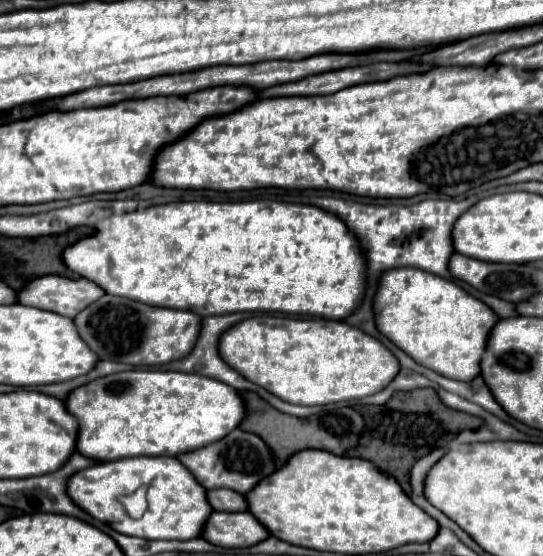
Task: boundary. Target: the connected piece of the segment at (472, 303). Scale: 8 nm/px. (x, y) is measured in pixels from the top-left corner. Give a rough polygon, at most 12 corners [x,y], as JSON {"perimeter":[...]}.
{"perimeter":[[382,272],[376,328],[446,378],[476,378],[498,316],[456,282]]}

